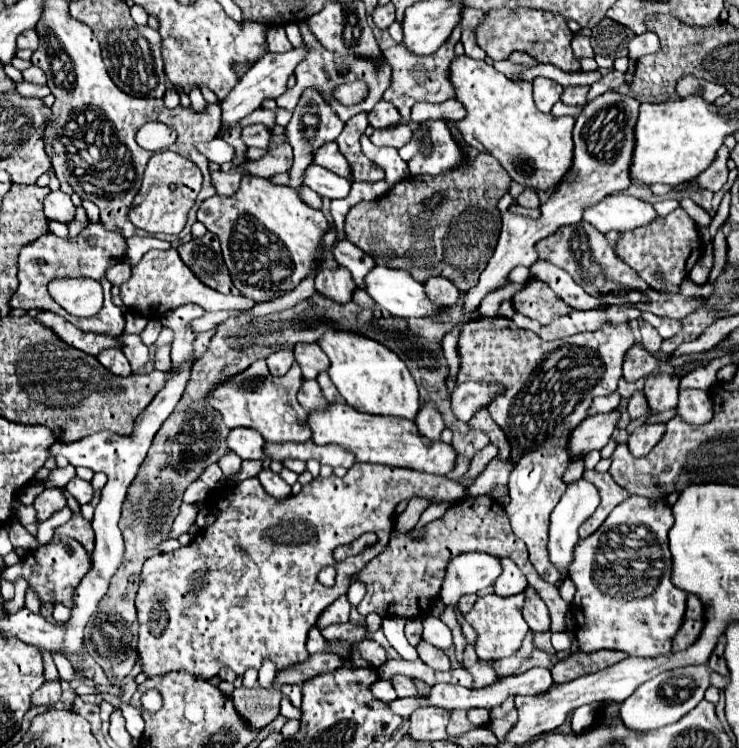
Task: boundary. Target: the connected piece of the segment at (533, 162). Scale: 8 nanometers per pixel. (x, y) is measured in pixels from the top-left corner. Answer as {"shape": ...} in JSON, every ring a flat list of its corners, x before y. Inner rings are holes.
{"shape":[[467,54,453,58,449,80,455,88,455,98,467,112,463,120,453,122,467,146,491,154,509,172,511,180,521,186,549,190,561,182,573,160,573,116,555,118,539,112,533,104,531,82,511,82,485,60,473,60]]}

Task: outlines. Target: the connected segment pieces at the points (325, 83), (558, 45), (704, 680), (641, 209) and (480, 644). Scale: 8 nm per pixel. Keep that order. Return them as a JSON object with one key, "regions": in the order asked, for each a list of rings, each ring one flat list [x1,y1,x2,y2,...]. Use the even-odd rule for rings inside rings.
{"regions":[[[301,26,301,34,303,34,303,42,309,46,309,54,307,54,307,58,295,68,295,76,297,76,295,88,289,90,289,92,285,92,283,96,279,96,279,98,275,100,281,108,287,108,287,110,293,112,293,108,295,108,295,104,297,104,297,100,299,100,299,96,301,96,301,92,303,92,305,88,317,88,321,94,329,94,329,90,335,90,337,86,349,84,349,82,355,82,355,80,365,82,367,88,369,88,369,96,365,98,367,106,375,106,375,104,381,100,385,88,389,86,389,78,391,78,391,68,389,68,387,62,383,62,381,66,377,66,377,64,367,62,367,60,357,58,357,56,337,56,337,54,325,50,325,48,319,44,319,40,311,34,311,30,309,30,307,26]],[[503,8,487,12,485,22,477,28,477,44,487,52,489,58,505,60,513,50,523,50,529,52,539,62,555,64,565,72,579,70,579,60,571,52,571,40,573,32,567,28,563,16,529,8,517,8,517,10]],[[683,666,681,670,669,670,661,676,641,684,637,692,633,692,627,700,619,702,619,716,623,724,633,732,649,732,661,726,673,724,681,720,687,712,691,712,701,700,705,690,709,688,709,668,703,666]],[[607,196,583,214,583,220,603,234,609,230,627,232,653,222,653,218,657,218,653,204,631,196]],[[523,594,517,596,485,596,485,598,477,598,475,606,465,614,465,620,473,626,473,630,477,632,477,656,483,660,499,660,505,656,511,656,513,652,517,652,519,644,523,642,525,634,529,632,527,622,521,616,521,608,523,608]]]}

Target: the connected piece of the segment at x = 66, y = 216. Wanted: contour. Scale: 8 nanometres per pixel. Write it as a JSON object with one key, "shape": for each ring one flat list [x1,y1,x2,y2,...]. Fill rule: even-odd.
{"shape":[[49,192,49,196,45,198,45,216,49,220,59,220,67,224,75,216,75,206,65,192]]}

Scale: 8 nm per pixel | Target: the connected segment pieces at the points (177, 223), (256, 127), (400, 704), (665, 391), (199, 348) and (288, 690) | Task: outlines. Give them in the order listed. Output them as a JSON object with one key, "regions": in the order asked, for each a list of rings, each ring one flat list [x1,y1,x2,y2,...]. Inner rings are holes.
{"regions":[[[163,150,151,156,143,182,141,182,141,192,133,200,133,208,129,210,129,222,133,222,137,228,147,230,149,234,179,234,185,224,191,206,195,204,195,198,201,190,201,170,197,168,195,162,183,158,181,154,175,154,171,150],[175,184,177,190,171,190,169,186]],[[253,124,253,126,245,126,243,134,241,134,243,142,247,146,255,146,255,148,267,148,269,146,269,138,271,132,265,124]],[[415,696,415,698,397,698,397,700,389,702,389,710,391,710,391,712,397,712,397,714,403,716,403,718,409,718,411,712,413,712,413,708,421,706,423,702,425,702,425,700,419,698,419,696]],[[661,374,661,376,647,378,643,394,647,398,651,414,661,414,665,410,675,410,677,394,679,394,677,384,679,384,679,378,673,376,673,374]],[[217,326,213,330,207,330,207,332,201,332,197,334,197,340,193,342,195,344,195,357,200,358,205,352,205,348,209,346,209,340,213,338,213,332,217,332]],[[281,686,281,692,291,700,293,706,301,706,301,686]]]}

